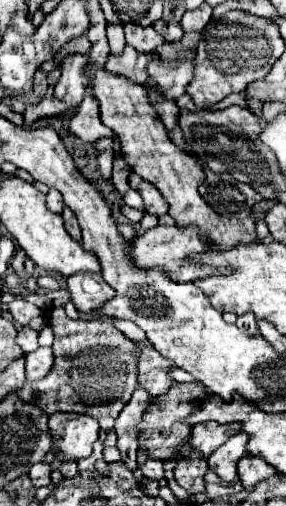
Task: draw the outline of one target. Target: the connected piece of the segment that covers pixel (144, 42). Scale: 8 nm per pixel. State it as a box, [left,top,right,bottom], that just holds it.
[124,24,164,54]

